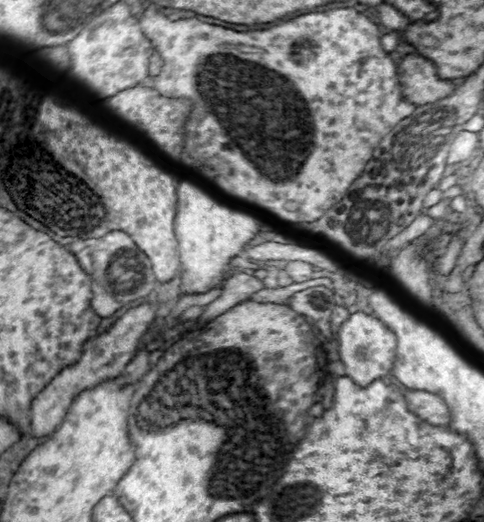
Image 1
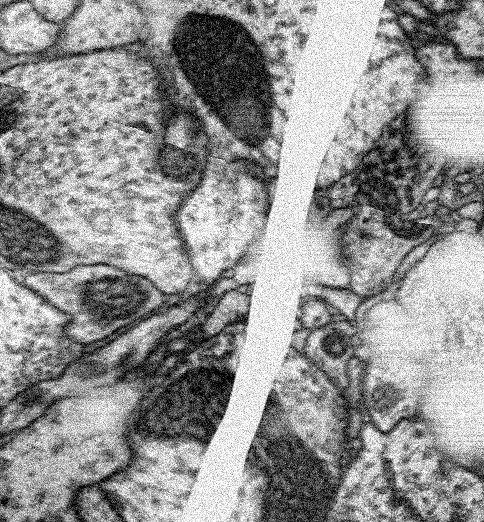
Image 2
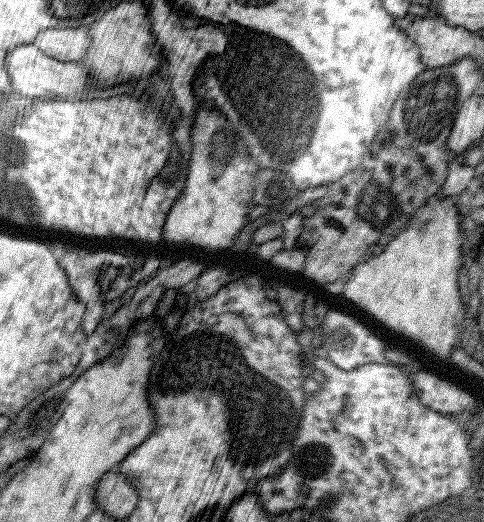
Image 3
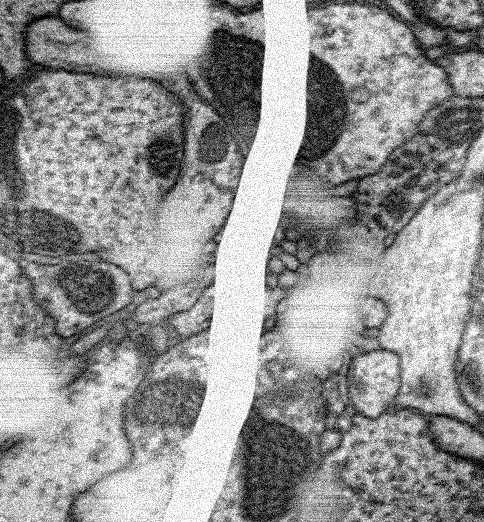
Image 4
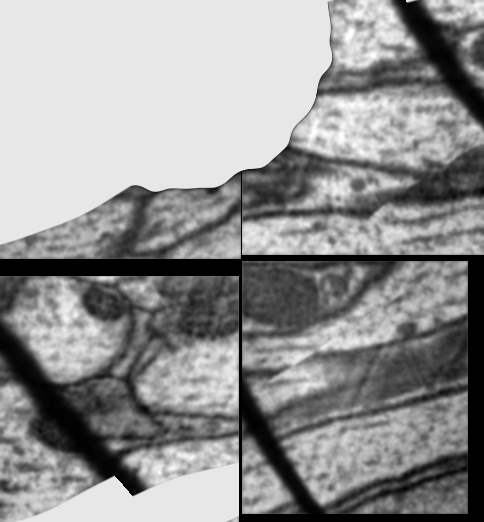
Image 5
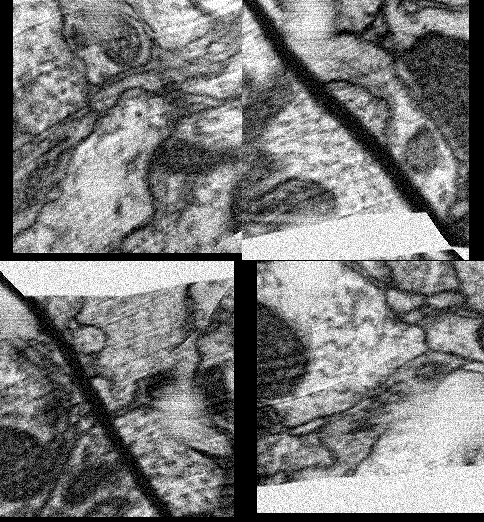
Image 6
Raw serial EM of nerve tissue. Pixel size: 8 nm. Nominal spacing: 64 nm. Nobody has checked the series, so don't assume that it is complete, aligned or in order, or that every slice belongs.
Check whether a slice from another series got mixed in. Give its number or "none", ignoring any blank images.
5

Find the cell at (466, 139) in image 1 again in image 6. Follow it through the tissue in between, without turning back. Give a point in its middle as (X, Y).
(137, 302)

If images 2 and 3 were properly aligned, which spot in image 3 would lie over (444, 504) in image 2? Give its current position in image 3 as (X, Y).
(412, 447)

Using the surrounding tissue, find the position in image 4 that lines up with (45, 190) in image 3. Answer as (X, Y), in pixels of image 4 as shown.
(28, 155)

